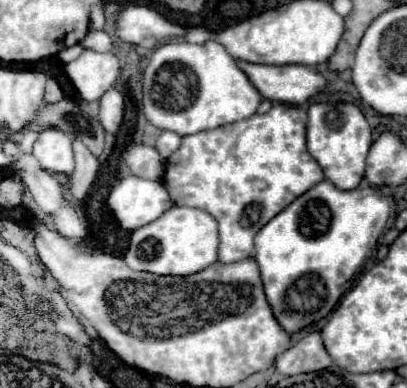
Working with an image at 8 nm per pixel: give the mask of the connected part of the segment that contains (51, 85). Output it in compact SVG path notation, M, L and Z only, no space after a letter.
M49 79L47 81L47 89L45 89L43 103L59 103L61 99L63 99L63 91L59 89L59 85L57 85L55 79Z

